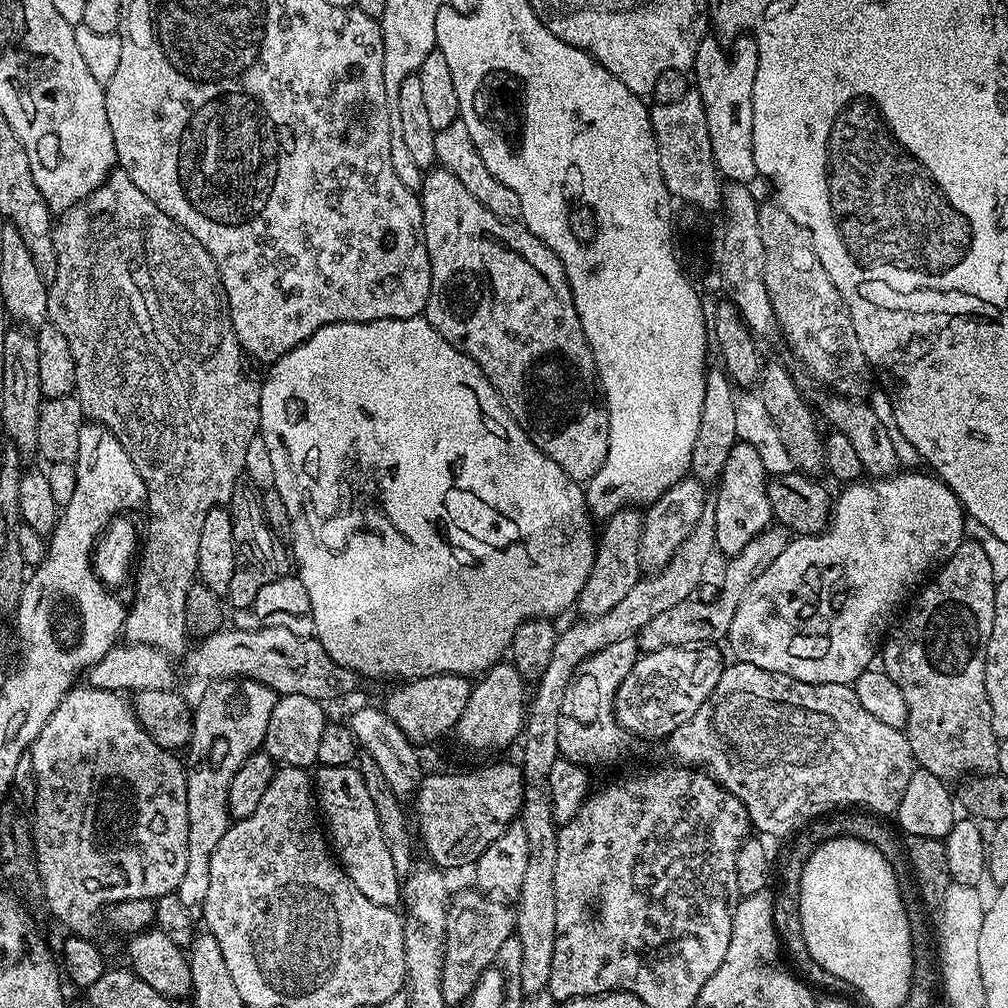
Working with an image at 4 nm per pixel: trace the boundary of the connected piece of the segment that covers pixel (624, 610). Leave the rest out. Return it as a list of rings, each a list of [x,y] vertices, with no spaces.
[[[705,499],[702,518],[698,518],[698,522],[686,538],[686,542],[682,542],[682,546],[678,546],[672,561],[662,571],[641,578],[634,586],[634,590],[629,590],[626,593],[626,598],[622,598],[622,602],[618,602],[618,606],[606,610],[606,614],[577,619],[577,624],[570,625],[565,632],[563,629],[554,642],[554,654],[550,654],[550,663],[546,666],[544,673],[540,675],[539,680],[535,681],[534,691],[531,693],[524,717],[524,730],[522,733],[522,744],[524,740],[524,760],[522,759],[524,804],[520,808],[518,817],[518,823],[526,830],[526,842],[530,842],[530,863],[526,866],[526,874],[522,874],[522,890],[518,897],[518,903],[514,908],[516,913],[514,934],[522,942],[522,974],[520,977],[522,978],[522,990],[525,997],[533,996],[547,989],[550,970],[552,969],[552,959],[554,958],[554,938],[556,937],[554,858],[558,858],[558,825],[552,813],[552,795],[548,789],[548,775],[550,774],[550,766],[554,766],[554,762],[561,759],[560,747],[558,746],[558,730],[560,729],[560,719],[564,716],[562,714],[562,698],[566,698],[566,690],[573,678],[576,677],[576,668],[582,666],[582,662],[586,662],[586,658],[598,654],[598,650],[606,650],[606,646],[611,646],[614,642],[622,642],[622,638],[635,637],[642,630],[642,626],[646,626],[646,622],[651,622],[658,614],[670,610],[670,606],[678,606],[678,602],[693,599],[697,595],[697,588],[706,576],[704,571],[708,568],[708,559],[711,558],[712,552],[717,551],[716,535],[714,534],[714,526],[716,525],[714,522],[715,509],[715,499]]]

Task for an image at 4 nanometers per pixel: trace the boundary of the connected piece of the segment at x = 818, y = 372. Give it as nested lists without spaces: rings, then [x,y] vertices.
[[[769,202],[761,203],[758,207],[758,234],[762,234],[766,294],[770,294],[770,306],[774,306],[776,327],[782,336],[784,332],[784,340],[792,347],[793,354],[820,383],[817,385],[835,392],[838,396],[867,397],[873,387],[871,384],[874,369],[866,354],[862,354],[862,346],[858,343],[858,334],[854,334],[854,322],[848,313],[847,304],[838,294],[834,282],[830,282],[830,274],[826,274],[826,266],[822,266],[814,250],[810,230],[798,226],[798,222],[794,222],[794,218],[790,218],[790,214],[786,214],[786,210],[782,210],[779,204]]]

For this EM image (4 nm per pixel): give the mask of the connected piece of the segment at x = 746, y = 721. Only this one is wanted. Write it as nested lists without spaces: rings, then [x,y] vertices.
[[[739,662],[729,663],[725,667],[722,678],[718,678],[718,686],[714,686],[710,698],[706,698],[706,702],[702,702],[702,706],[694,710],[694,718],[687,720],[681,728],[674,730],[671,736],[667,737],[667,744],[673,758],[676,759],[673,761],[684,766],[703,766],[708,775],[716,779],[730,794],[734,794],[734,798],[738,798],[746,808],[751,827],[755,831],[757,828],[758,831],[765,832],[765,834],[760,833],[765,837],[791,837],[812,821],[837,810],[867,810],[881,818],[891,817],[898,810],[898,802],[902,802],[902,794],[906,791],[906,785],[910,783],[910,774],[914,771],[914,761],[907,736],[901,729],[886,726],[878,718],[874,718],[859,702],[858,694],[855,693],[852,684],[798,682],[798,678],[790,678],[786,674],[762,670],[758,666]]]

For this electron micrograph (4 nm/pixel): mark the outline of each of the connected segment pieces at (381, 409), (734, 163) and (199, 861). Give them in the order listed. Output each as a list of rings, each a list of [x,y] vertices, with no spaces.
[[[423,315],[405,320],[367,320],[366,322],[342,322],[341,324],[331,324],[322,326],[310,337],[305,344],[299,344],[294,350],[290,350],[285,356],[278,357],[271,365],[268,377],[260,384],[260,430],[259,435],[266,442],[266,450],[270,450],[270,463],[274,465],[274,486],[278,494],[282,494],[282,502],[286,502],[286,514],[290,514],[292,523],[292,535],[290,537],[290,552],[294,557],[294,568],[298,573],[302,586],[310,594],[310,610],[314,614],[315,639],[319,640],[321,646],[342,666],[346,666],[351,672],[357,674],[368,674],[370,676],[401,676],[401,681],[417,680],[420,676],[433,676],[434,674],[458,674],[469,678],[477,674],[483,674],[494,665],[501,663],[500,656],[509,651],[512,646],[512,639],[522,626],[522,622],[527,620],[539,620],[541,618],[556,618],[559,612],[571,609],[575,605],[578,594],[582,586],[586,586],[586,578],[594,566],[596,557],[597,533],[592,532],[593,517],[590,515],[588,506],[584,502],[584,488],[577,481],[572,480],[514,422],[514,418],[506,410],[506,406],[500,400],[500,395],[496,393],[496,387],[482,374],[482,370],[466,354],[459,352],[454,345],[446,342],[438,330],[429,324]]]
[[[741,34],[731,41],[732,53],[727,56],[719,39],[706,38],[698,46],[691,71],[694,73],[694,88],[702,98],[702,106],[706,110],[706,126],[710,126],[710,146],[714,154],[716,171],[725,181],[734,184],[751,185],[752,179],[757,179],[758,173],[754,166],[754,110],[752,95],[754,94],[754,78],[758,74],[758,50],[755,39],[751,35]]]
[[[225,678],[213,680],[205,688],[208,689],[204,697],[194,704],[192,740],[186,749],[186,874],[182,874],[182,882],[178,882],[174,893],[193,914],[204,907],[210,886],[210,858],[230,823],[230,782],[234,782],[234,774],[238,774],[242,762],[261,751],[270,714],[278,699],[273,688],[257,680]]]

